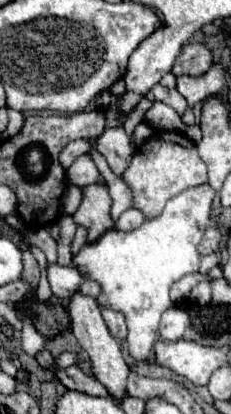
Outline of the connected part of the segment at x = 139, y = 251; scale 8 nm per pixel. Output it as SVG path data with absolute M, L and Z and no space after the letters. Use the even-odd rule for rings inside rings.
M209 185L183 191L167 201L159 217L147 219L139 229L129 233L111 229L99 237L99 241L85 245L73 259L73 267L87 273L89 279L95 279L101 285L103 295L99 295L97 303L125 315L129 329L127 343L135 361L143 361L152 354L159 319L171 307L171 285L183 275L199 269L197 243L201 241L205 227L211 223L209 213L213 199L215 191Z

